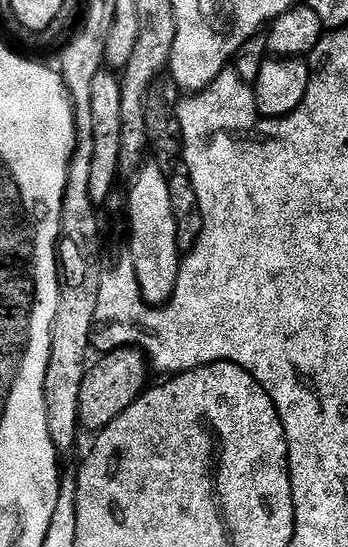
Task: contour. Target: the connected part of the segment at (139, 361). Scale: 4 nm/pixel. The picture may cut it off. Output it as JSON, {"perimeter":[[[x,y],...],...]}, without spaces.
{"perimeter":[[[116,348],[100,357],[98,364],[90,363],[85,370],[83,386],[79,386],[78,418],[80,427],[96,434],[111,423],[127,406],[134,404],[145,391],[147,361],[137,348]]]}

